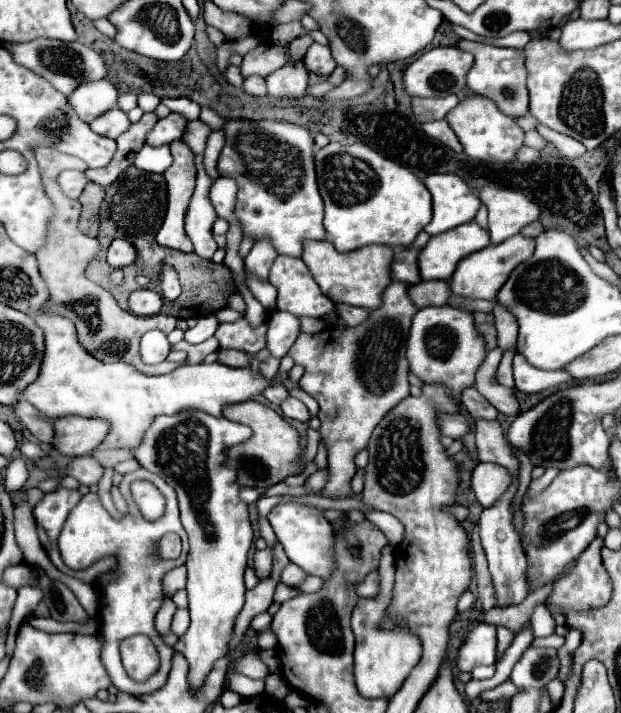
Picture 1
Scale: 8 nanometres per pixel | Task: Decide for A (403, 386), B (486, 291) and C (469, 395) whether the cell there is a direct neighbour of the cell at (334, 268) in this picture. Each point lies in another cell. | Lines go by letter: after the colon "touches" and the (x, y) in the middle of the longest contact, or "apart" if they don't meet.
A: touches (381, 296)
B: apart
C: apart

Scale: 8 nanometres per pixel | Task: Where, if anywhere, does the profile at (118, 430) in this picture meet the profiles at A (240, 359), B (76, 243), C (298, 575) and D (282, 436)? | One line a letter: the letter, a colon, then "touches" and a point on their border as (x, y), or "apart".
A: touches (232, 366)
B: touches (79, 339)
C: apart
D: touches (234, 404)

